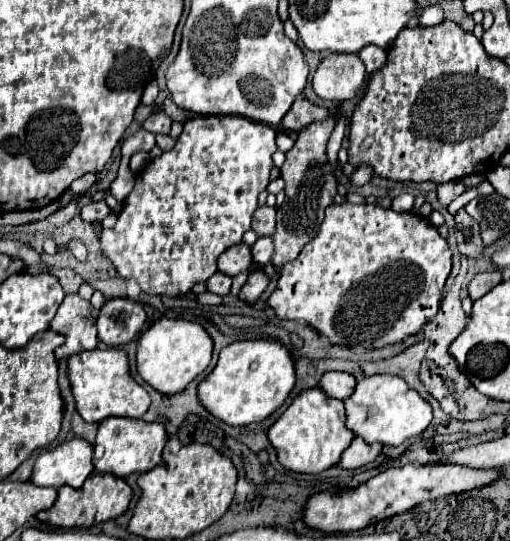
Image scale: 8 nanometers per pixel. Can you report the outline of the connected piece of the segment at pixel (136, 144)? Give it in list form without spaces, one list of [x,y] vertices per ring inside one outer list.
[[[137,130],[135,134],[131,134],[125,142],[123,142],[123,146],[121,146],[121,162],[125,162],[125,164],[129,164],[129,160],[131,160],[131,156],[135,154],[135,152],[149,152],[151,148],[155,146],[155,134],[151,134],[149,130]]]

